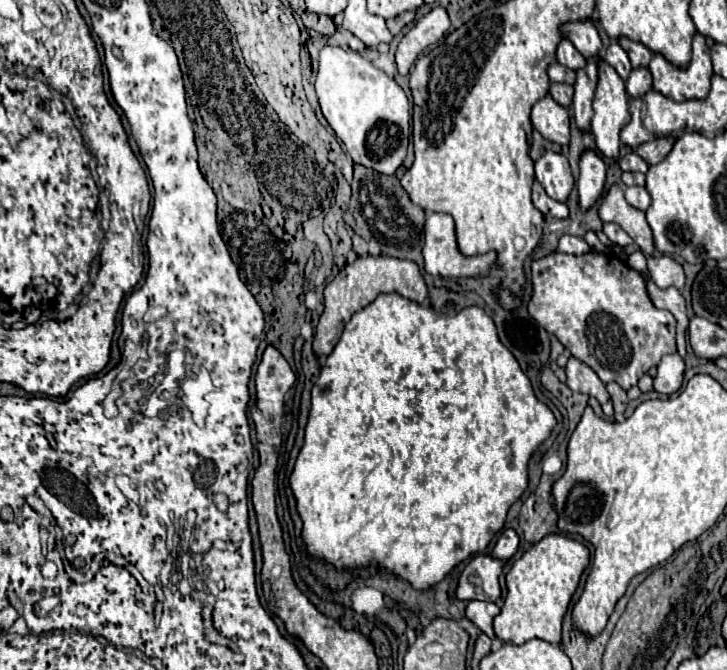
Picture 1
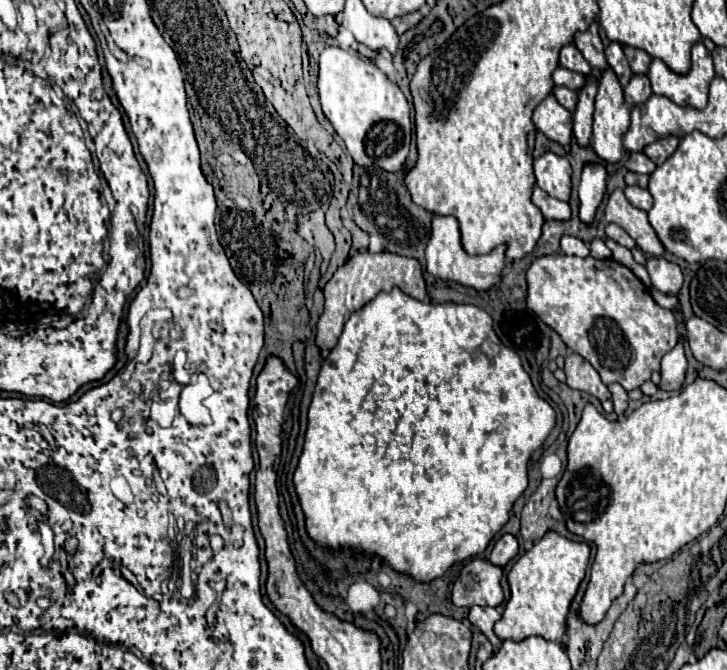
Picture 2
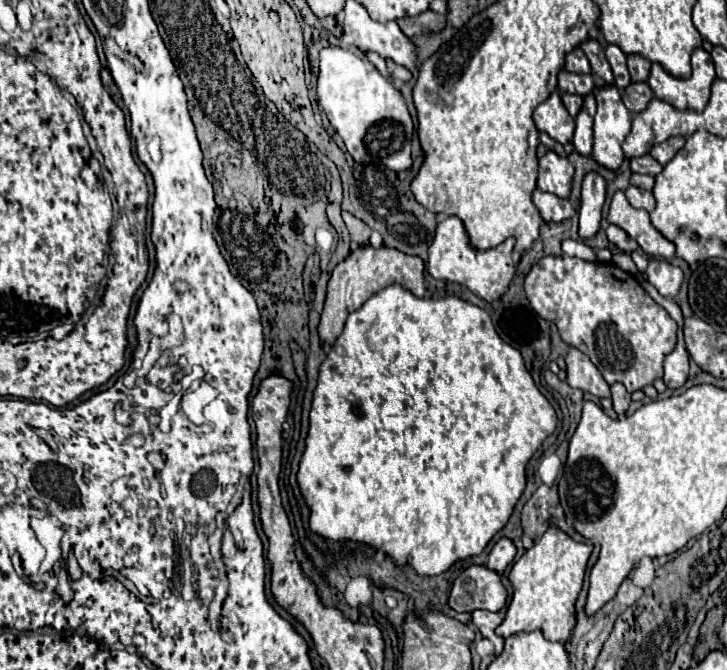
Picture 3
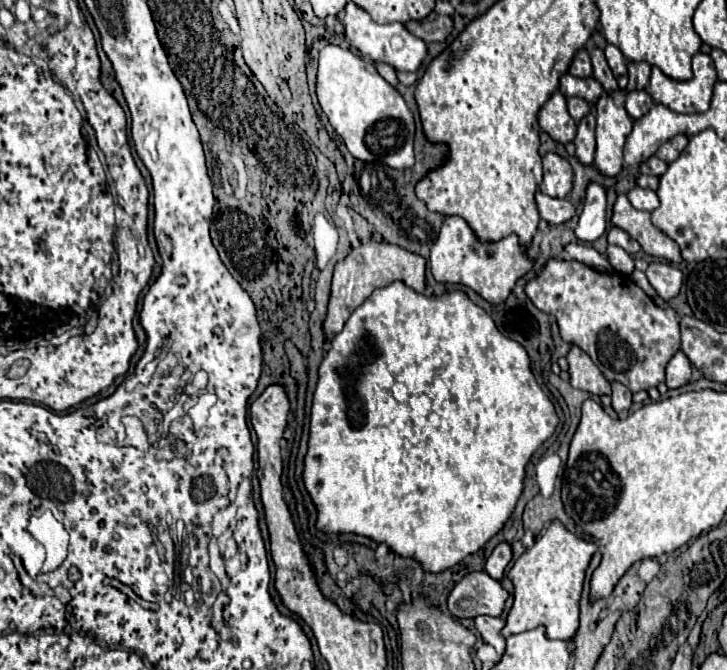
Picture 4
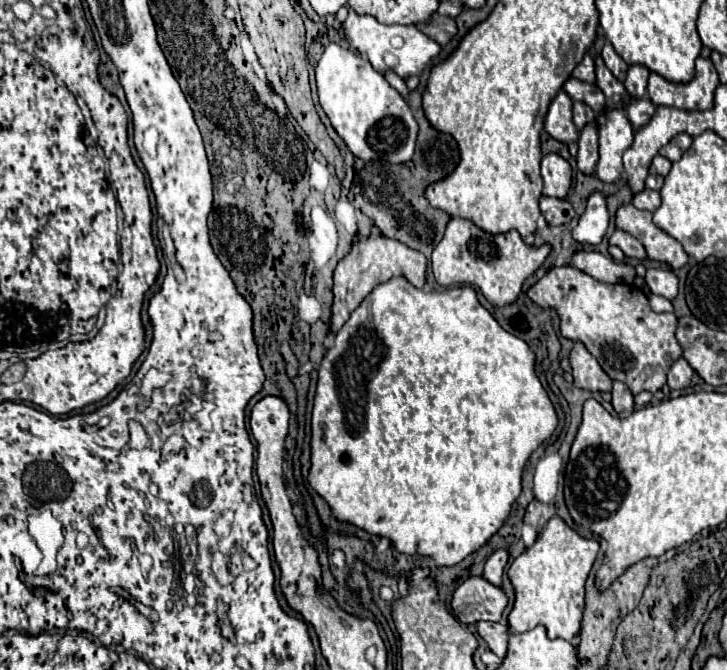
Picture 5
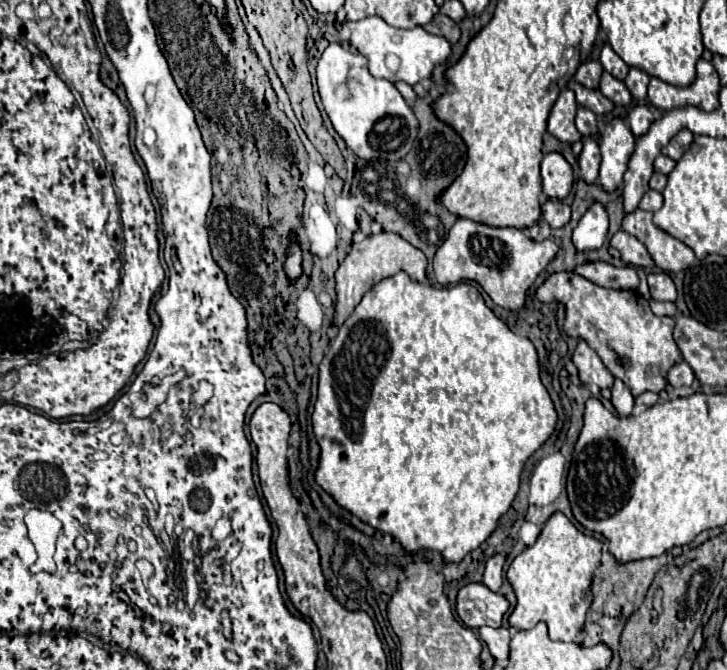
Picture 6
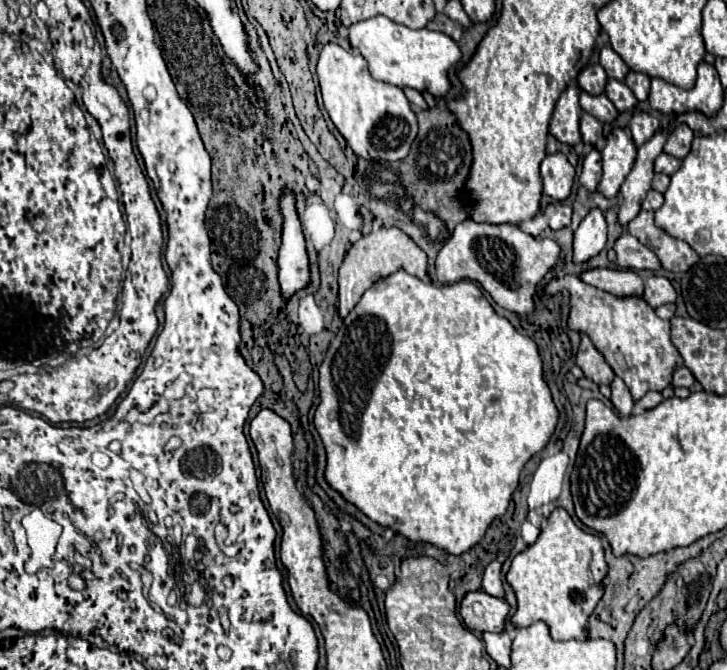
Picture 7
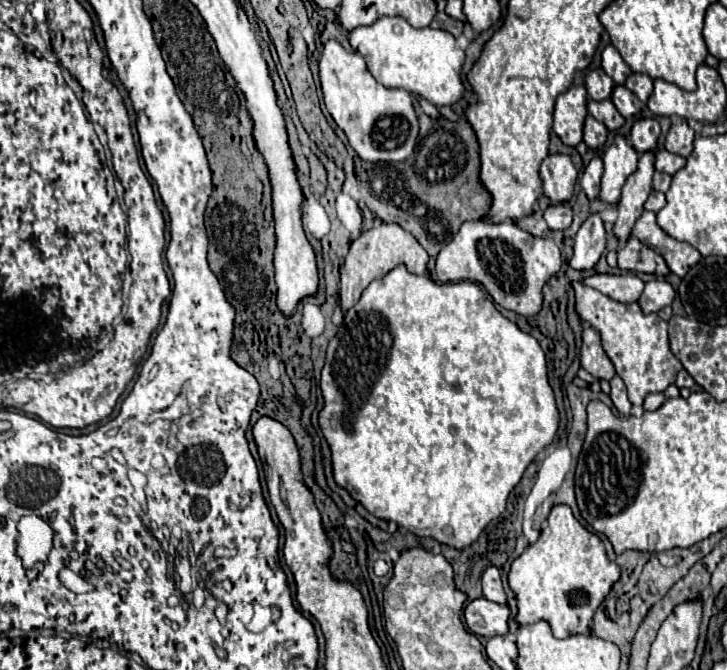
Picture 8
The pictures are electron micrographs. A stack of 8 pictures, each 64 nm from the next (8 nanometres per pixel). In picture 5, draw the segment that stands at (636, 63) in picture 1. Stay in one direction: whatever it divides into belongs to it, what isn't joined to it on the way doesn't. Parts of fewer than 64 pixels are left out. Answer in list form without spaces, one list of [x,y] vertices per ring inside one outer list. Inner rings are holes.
[[[630,66],[628,68],[628,76],[624,80],[624,86],[626,86],[626,92],[632,96],[632,98],[644,98],[646,94],[646,84],[648,84],[648,68],[644,66]]]

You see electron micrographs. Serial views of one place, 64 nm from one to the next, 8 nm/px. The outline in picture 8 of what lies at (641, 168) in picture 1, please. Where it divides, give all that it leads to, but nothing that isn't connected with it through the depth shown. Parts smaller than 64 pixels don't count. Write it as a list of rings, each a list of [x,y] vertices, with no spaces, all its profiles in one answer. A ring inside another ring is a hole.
[[[660,150],[656,154],[656,170],[658,172],[666,172],[666,174],[676,174],[680,168],[684,168],[686,164],[686,158],[684,156],[678,156],[678,154],[672,154],[668,150]]]

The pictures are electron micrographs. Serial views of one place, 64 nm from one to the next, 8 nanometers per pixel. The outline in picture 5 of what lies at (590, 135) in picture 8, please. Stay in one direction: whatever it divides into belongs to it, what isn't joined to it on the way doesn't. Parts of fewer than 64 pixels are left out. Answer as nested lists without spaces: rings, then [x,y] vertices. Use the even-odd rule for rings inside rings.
[[[574,102],[574,124],[576,128],[584,128],[584,124],[592,124],[594,122],[594,112],[592,108],[588,108],[586,104]]]

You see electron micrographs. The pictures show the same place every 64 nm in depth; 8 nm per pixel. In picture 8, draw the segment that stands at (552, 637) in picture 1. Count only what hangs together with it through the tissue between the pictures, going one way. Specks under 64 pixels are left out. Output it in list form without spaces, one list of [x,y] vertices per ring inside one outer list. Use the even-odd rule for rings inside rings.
[[[552,506],[538,542],[530,544],[514,562],[508,584],[518,600],[518,624],[546,620],[556,638],[588,634],[596,608],[620,580],[620,566],[608,560],[602,540],[588,532],[572,514],[570,506]]]

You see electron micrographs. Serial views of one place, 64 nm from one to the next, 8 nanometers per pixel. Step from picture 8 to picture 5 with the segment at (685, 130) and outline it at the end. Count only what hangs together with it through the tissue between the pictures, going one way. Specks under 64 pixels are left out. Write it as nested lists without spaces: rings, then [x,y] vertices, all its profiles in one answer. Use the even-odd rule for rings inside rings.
[[[678,134],[678,136],[674,136],[674,138],[660,150],[660,154],[666,156],[668,160],[676,162],[676,160],[680,160],[680,156],[690,148],[690,144],[692,144],[692,136],[690,136],[690,134]]]

